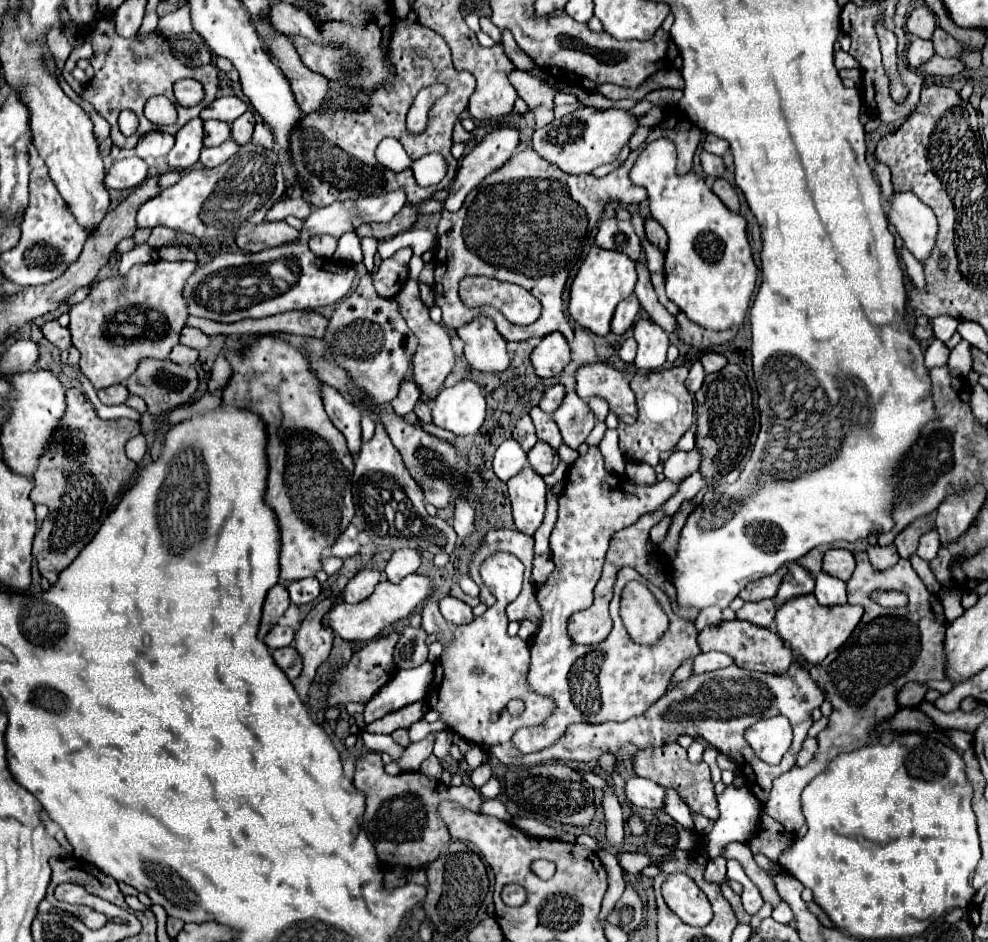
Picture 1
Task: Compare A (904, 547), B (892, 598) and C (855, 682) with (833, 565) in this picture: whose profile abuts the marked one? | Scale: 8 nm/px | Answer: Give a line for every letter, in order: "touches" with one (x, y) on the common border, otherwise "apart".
A: apart
B: apart
C: touches (855, 567)

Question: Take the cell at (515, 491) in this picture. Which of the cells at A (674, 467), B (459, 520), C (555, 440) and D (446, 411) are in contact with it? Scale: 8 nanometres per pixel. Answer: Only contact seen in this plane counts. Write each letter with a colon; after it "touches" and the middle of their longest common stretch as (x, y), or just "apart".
A: apart
B: apart
C: apart
D: apart

